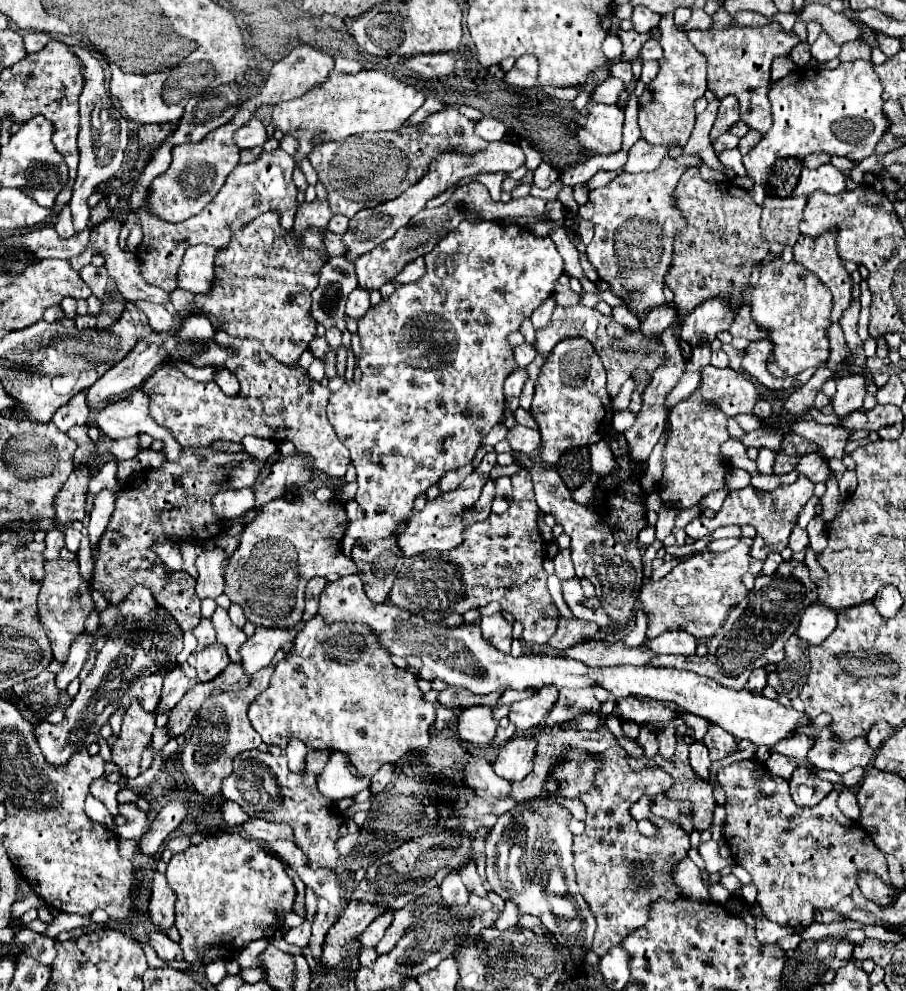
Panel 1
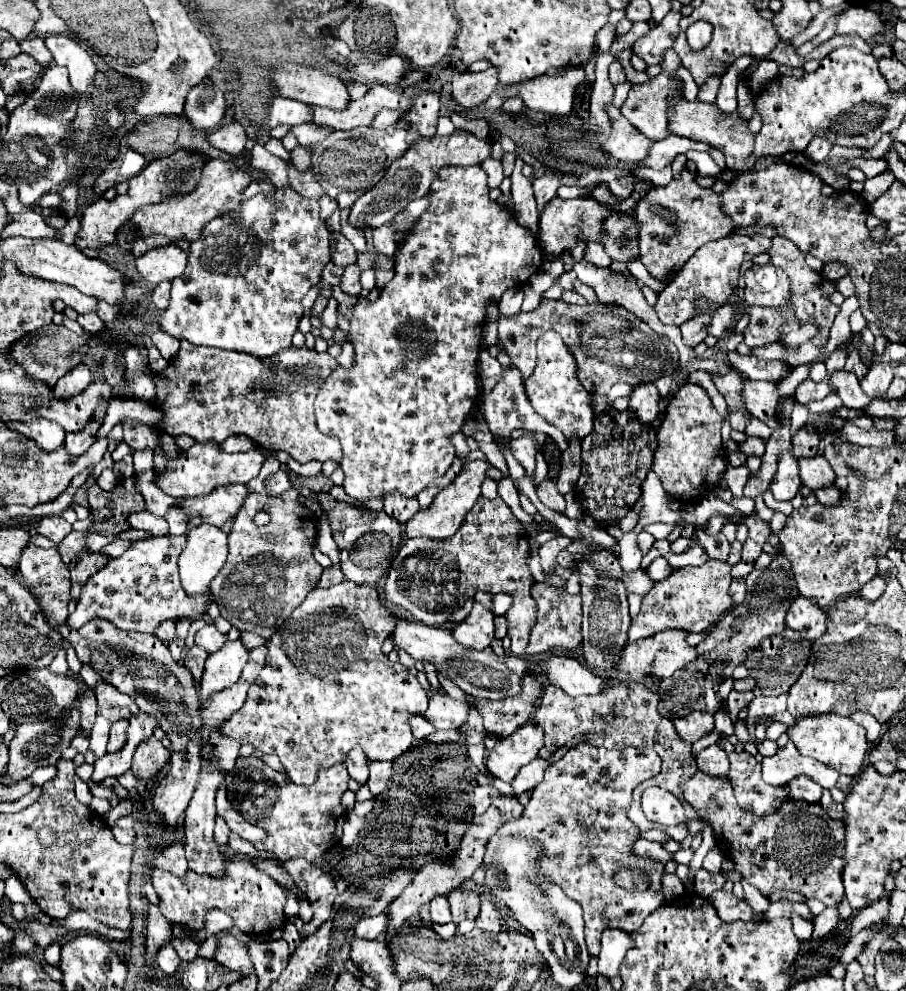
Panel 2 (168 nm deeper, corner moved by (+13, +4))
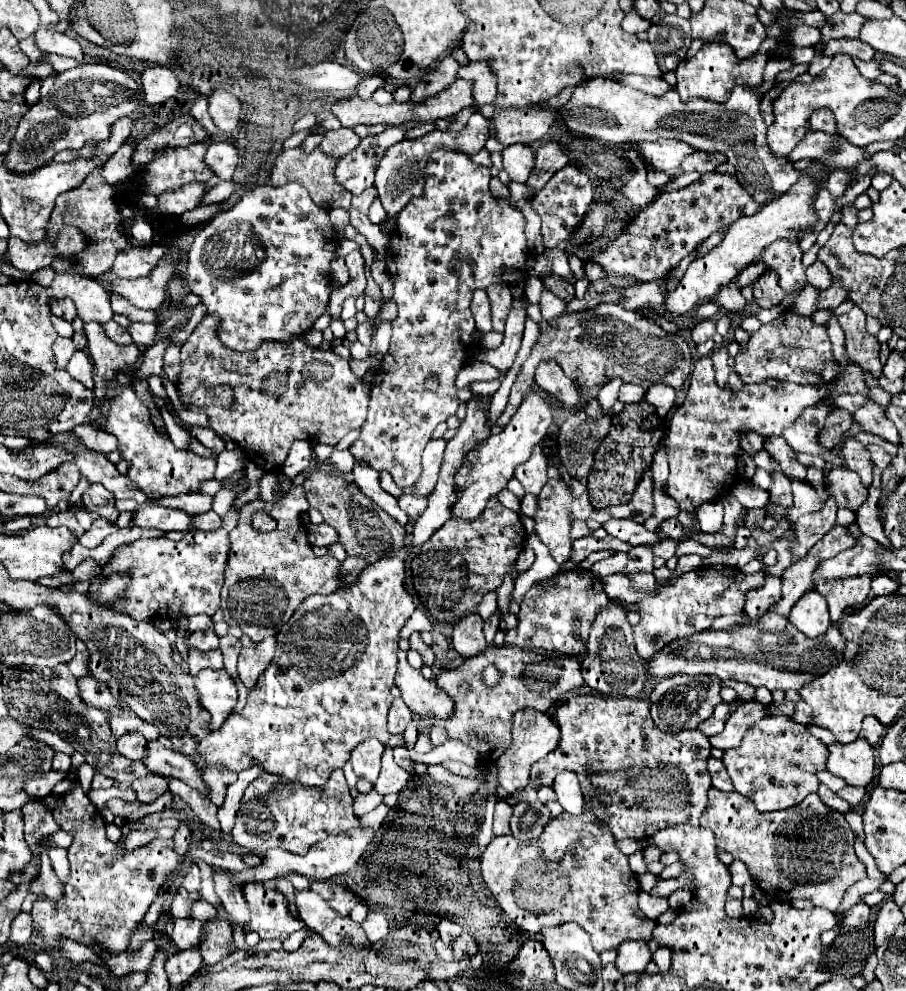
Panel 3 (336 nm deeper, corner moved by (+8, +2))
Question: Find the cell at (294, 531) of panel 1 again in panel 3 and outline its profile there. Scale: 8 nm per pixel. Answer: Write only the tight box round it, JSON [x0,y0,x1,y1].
[222,485,340,641]

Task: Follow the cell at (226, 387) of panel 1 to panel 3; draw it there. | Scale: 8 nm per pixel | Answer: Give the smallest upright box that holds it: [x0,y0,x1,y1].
[130,323,156,347]

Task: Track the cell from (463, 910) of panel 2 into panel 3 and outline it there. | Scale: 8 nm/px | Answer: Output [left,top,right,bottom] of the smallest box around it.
[454,933,478,959]

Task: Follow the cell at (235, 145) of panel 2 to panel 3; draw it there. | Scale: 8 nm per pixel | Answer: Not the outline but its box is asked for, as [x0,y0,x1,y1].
[206,141,240,181]

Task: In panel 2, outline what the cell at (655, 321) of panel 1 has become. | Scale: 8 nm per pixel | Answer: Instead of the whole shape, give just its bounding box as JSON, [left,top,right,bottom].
[655,235,771,325]

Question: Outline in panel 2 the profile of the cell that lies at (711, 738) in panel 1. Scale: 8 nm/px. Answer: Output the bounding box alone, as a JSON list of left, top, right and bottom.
[697,745,729,777]

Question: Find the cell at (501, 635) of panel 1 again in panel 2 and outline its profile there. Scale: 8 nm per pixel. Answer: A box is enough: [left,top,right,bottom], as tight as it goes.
[453,603,495,649]

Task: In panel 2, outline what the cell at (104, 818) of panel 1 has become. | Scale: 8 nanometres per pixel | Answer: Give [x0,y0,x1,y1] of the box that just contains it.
[75,777,93,805]

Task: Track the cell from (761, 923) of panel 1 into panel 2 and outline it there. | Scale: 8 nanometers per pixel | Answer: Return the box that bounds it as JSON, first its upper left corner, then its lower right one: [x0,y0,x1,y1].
[711,891,757,921]

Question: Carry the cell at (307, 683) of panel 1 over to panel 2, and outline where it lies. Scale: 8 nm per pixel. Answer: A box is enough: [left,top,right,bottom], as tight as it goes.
[219,579,427,785]

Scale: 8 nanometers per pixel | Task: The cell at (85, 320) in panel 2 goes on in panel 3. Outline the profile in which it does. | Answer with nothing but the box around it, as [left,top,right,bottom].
[104,321,132,345]

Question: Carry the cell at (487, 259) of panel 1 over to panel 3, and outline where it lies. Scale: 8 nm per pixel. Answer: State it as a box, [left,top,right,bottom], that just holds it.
[348,149,530,489]

